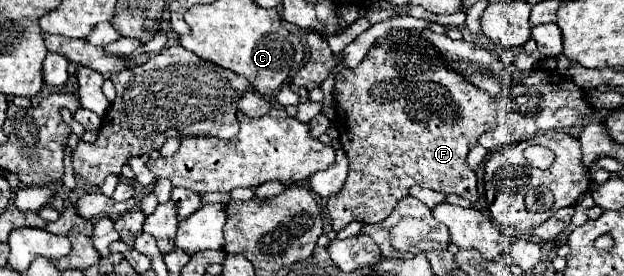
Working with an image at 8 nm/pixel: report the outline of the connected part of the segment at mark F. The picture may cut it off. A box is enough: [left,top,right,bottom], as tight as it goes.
[292,29,488,231]

